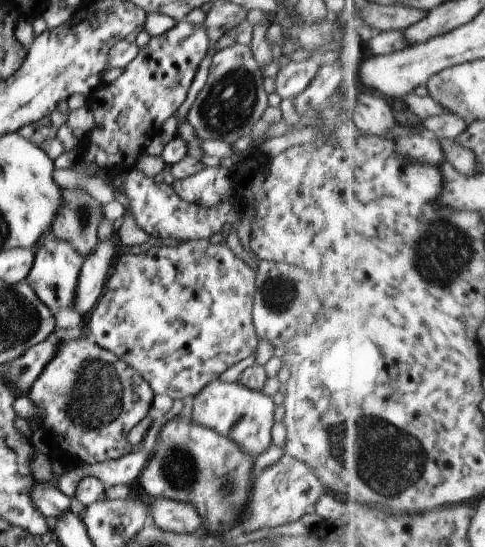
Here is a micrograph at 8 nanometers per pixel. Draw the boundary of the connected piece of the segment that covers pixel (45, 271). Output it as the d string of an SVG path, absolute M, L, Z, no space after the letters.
M51 236L45 237L36 246L33 262L25 280L52 315L71 305L77 287L79 269L83 261L81 255L76 253L66 242Z

